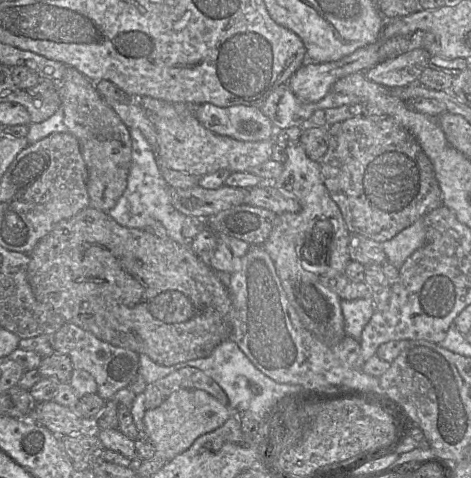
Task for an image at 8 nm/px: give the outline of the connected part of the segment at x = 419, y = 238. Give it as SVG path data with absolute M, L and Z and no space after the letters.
M421 217L383 243L387 261L400 269L406 260L423 245L425 237L424 217Z

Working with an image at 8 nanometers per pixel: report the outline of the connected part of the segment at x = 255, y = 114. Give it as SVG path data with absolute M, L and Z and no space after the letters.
M203 103L193 109L198 121L210 131L242 141L274 139L277 129L257 106L219 107Z

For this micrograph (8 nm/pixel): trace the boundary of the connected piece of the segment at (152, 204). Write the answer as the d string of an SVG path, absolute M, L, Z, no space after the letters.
M131 128L130 136L132 161L127 187L115 206L107 211L107 214L118 224L129 228L147 229L149 219L157 220L165 227L169 238L190 247L189 241L182 234L182 226L187 216L175 209L171 203L172 188L162 175L154 149L138 129Z

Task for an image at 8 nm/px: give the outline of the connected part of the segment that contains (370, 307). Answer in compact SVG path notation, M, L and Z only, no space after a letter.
M373 298L341 299L341 308L345 320L346 334L360 340L364 327L376 311Z

